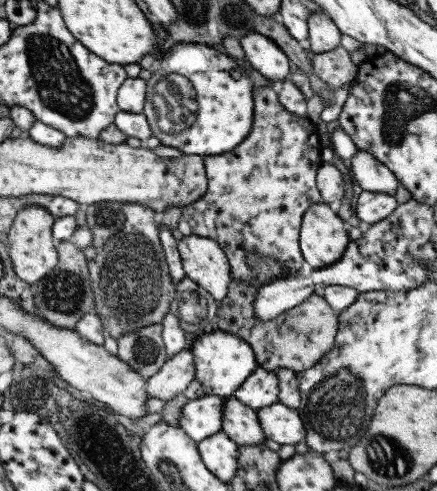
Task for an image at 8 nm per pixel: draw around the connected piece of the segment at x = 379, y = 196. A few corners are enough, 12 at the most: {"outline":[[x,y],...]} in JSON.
{"outline":[[362,190],[355,216],[382,221],[397,206],[388,193]]}

